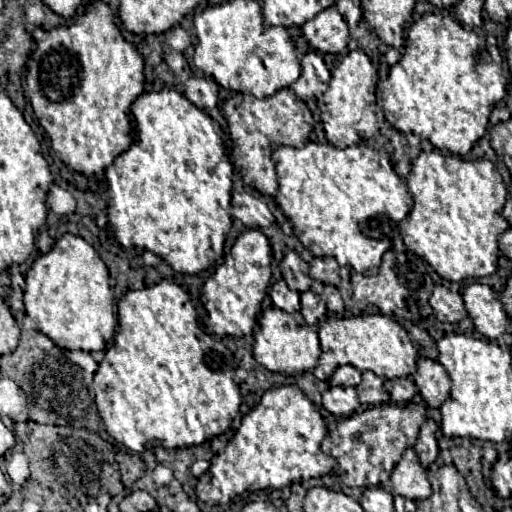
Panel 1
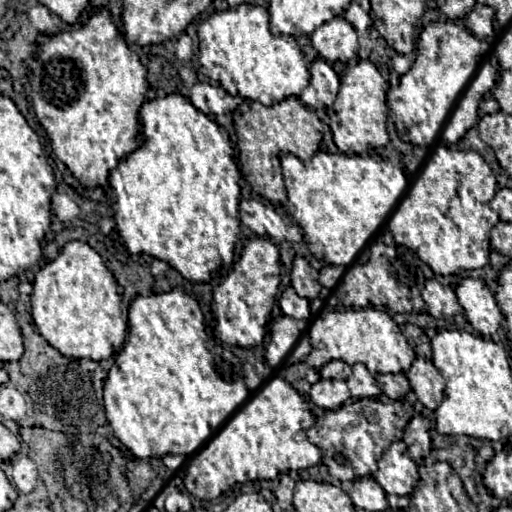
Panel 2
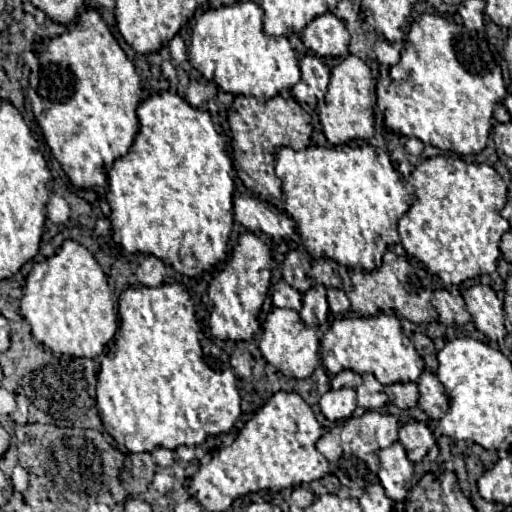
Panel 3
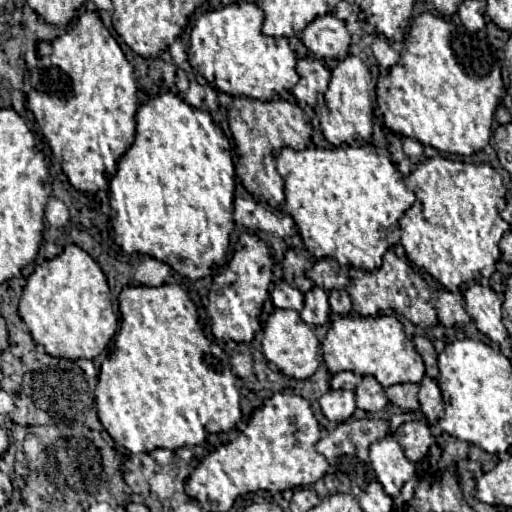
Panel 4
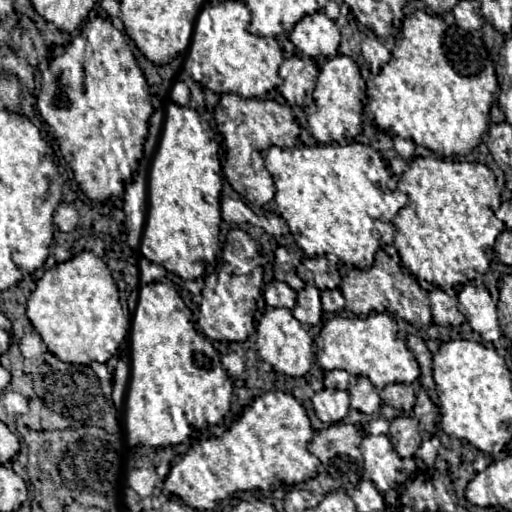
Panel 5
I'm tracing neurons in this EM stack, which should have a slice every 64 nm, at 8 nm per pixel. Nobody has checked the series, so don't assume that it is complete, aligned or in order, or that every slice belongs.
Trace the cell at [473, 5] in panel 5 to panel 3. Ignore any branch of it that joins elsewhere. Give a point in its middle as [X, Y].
[471, 11]

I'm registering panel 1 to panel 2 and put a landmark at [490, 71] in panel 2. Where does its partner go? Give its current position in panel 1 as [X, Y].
[501, 80]

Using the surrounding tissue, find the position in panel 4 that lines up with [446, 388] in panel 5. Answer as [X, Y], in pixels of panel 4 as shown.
[452, 389]

